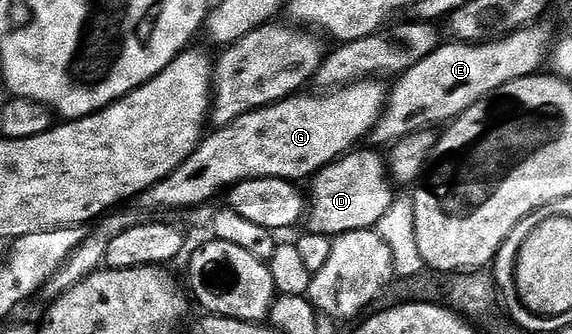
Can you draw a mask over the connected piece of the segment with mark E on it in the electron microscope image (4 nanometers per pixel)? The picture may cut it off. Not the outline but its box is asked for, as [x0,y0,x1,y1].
[371,24,554,148]

